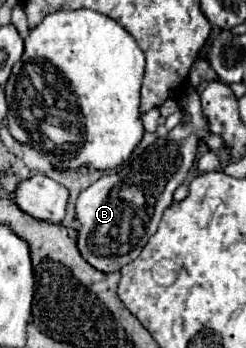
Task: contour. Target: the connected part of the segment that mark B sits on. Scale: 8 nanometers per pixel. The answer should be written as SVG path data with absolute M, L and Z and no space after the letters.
M188 90L178 103L190 114L189 125L177 125L167 137L159 137L149 149L145 149L133 163L117 173L101 177L77 199L75 211L77 221L81 223L77 247L81 257L97 271L119 271L123 265L139 257L141 245L145 245L157 231L163 211L171 205L175 189L183 183L189 167L193 165L199 139L209 133L196 90Z

